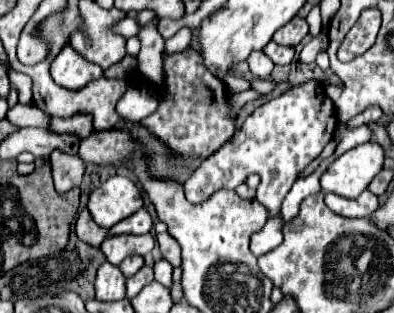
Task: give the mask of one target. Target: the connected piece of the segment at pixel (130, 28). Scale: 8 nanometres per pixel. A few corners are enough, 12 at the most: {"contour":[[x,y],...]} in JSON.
{"contour":[[135,18],[113,24],[113,32],[127,38],[137,36],[141,28]]}

